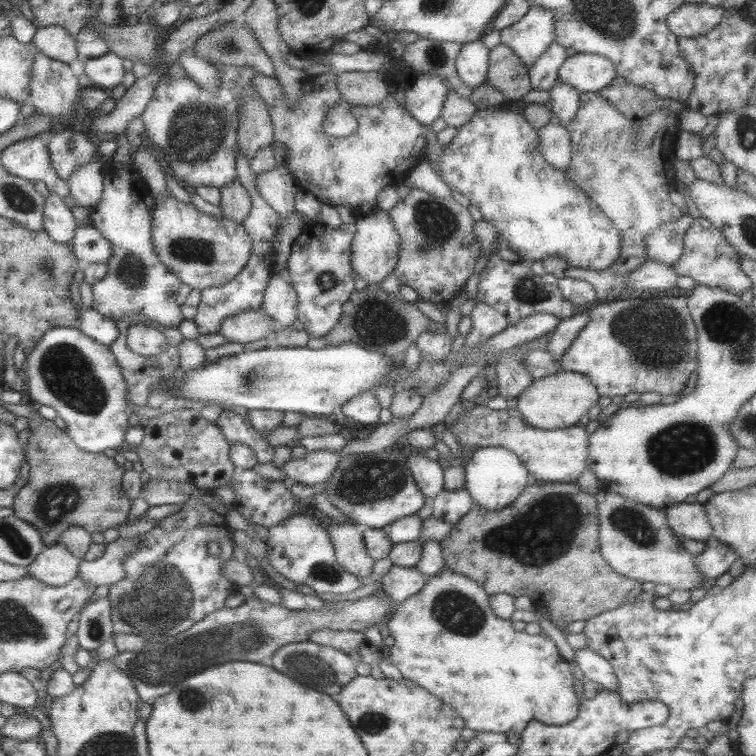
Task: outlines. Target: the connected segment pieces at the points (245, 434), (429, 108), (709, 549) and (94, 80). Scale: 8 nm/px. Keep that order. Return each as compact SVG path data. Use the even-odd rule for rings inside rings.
M223 410L214 423L219 427L229 444L247 445L253 451L255 461L259 464L271 462L274 449L265 442L263 436L251 428L246 415Z
M419 74L404 92L404 109L421 125L429 126L439 117L447 91L447 80L433 74Z
M707 538L704 541L704 546L703 552L693 558L695 567L699 569L703 579L713 582L718 576L725 574L727 568L738 558L733 549L715 538Z
M112 53L83 63L82 80L93 89L109 91L122 82L123 74L122 59Z

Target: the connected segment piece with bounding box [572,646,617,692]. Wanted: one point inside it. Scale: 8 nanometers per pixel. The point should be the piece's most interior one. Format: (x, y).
(588, 664)

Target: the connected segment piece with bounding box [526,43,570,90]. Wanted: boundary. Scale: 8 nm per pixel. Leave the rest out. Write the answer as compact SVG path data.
M552 43L542 56L527 70L529 88L533 90L549 90L558 82L557 71L569 51Z

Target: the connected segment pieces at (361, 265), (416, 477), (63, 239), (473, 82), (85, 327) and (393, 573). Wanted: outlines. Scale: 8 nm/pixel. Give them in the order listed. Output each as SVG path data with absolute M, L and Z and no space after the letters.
M377 210L361 220L354 222L351 227L353 236L351 240L350 262L353 275L365 280L367 285L379 285L379 282L393 271L397 261L397 242L399 235L393 229L393 223L389 221L389 215Z
M411 454L405 458L409 475L416 482L424 500L433 501L433 498L443 490L443 468L435 460L428 460L424 455Z
M51 191L48 194L42 210L43 230L53 241L68 244L77 222L61 197Z
M480 38L465 42L460 46L454 68L463 84L471 90L485 84L485 75L488 68L489 50L483 45Z
M91 308L79 310L79 318L77 318L75 327L85 336L107 347L118 337L115 323Z
M392 564L379 582L381 590L391 600L391 604L397 606L403 600L418 594L425 584L425 577L414 567L405 568Z

